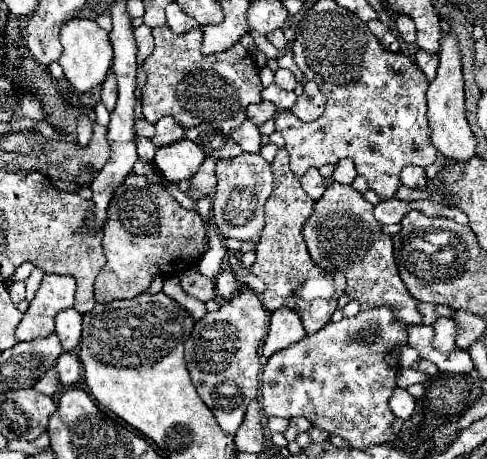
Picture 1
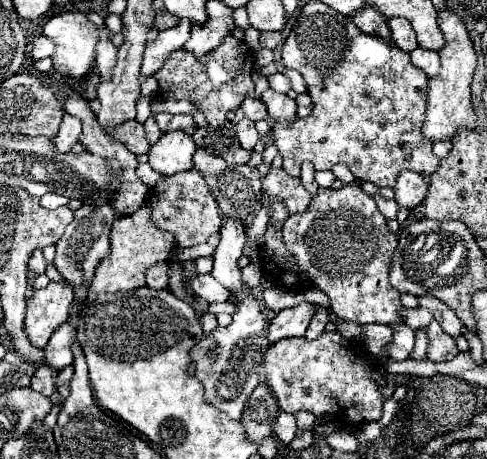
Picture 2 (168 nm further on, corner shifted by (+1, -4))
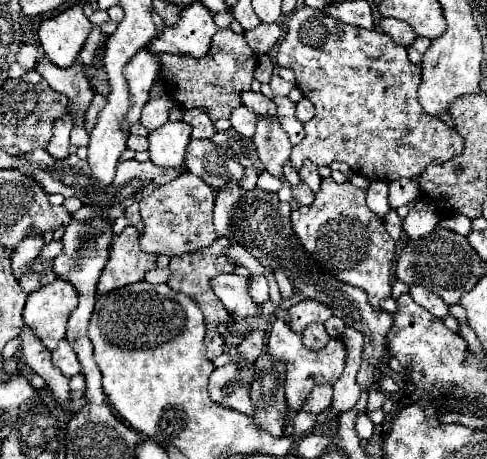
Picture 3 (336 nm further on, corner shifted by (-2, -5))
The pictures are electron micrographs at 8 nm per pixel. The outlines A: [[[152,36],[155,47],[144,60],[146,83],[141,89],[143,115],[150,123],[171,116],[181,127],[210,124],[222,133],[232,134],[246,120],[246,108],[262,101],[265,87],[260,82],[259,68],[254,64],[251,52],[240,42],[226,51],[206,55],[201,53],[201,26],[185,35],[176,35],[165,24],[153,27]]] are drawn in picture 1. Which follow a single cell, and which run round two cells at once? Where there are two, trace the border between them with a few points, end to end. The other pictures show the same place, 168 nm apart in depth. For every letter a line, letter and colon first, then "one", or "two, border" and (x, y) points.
A: one

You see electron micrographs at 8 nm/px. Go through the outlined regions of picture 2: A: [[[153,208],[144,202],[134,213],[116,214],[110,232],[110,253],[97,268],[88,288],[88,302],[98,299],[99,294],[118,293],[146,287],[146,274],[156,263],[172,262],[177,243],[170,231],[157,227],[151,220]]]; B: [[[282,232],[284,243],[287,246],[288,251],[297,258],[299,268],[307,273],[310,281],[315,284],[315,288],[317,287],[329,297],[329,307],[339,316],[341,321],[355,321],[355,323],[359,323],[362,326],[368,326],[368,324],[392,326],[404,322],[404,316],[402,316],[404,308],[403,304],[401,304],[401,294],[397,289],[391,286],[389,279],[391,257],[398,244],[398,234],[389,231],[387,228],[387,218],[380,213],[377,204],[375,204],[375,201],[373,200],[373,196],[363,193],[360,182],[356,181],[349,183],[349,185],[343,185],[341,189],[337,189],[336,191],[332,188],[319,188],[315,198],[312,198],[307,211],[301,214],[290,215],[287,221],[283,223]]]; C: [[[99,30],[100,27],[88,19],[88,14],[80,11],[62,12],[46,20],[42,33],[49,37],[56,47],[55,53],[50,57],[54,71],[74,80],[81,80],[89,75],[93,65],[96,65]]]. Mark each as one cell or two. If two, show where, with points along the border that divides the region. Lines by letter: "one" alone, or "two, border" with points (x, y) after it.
A: one
B: one
C: one

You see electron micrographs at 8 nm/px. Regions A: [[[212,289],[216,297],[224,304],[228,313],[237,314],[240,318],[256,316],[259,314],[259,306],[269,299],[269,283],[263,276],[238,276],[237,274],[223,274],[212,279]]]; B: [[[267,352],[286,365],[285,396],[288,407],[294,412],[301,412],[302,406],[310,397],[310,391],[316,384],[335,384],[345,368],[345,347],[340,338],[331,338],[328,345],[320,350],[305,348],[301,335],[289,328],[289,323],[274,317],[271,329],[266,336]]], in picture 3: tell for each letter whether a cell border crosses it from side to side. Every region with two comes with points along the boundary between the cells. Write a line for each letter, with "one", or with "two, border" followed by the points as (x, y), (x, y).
A: two, border (251, 278), (248, 293), (258, 306)
B: one

